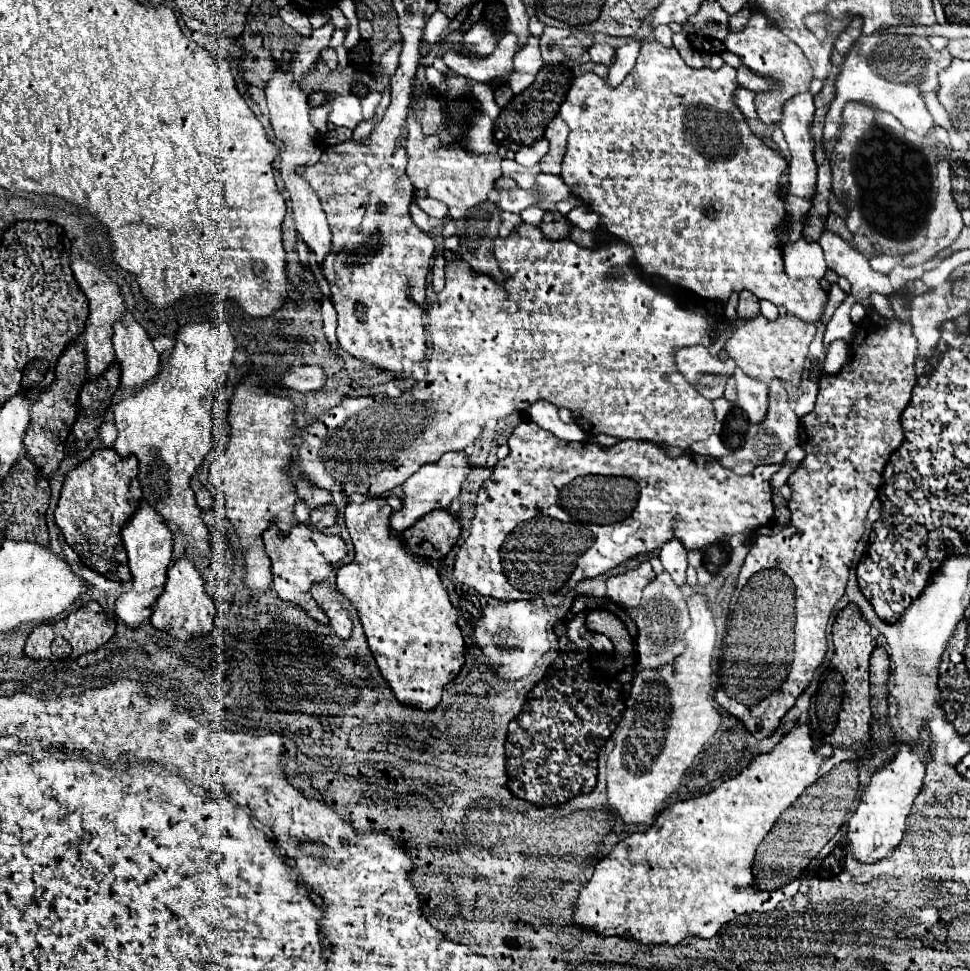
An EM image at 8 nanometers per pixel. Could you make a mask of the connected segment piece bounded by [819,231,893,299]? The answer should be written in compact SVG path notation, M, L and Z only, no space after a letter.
M823 231L819 245L825 251L827 267L851 283L851 293L857 299L867 299L875 291L881 295L893 293L889 277L879 271L873 271L867 257L855 247L851 247L847 241L843 241L839 235Z

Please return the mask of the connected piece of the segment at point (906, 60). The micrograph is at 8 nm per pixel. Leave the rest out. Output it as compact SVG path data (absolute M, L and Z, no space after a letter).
M861 35L849 53L843 57L841 71L835 79L835 99L829 107L823 137L829 141L835 137L839 129L839 113L847 101L861 101L873 107L881 107L895 115L907 129L915 131L917 135L927 135L931 127L935 127L923 99L919 97L921 87L919 81L925 75L925 59L935 71L945 69L951 63L949 51L935 51L927 39L921 37L905 37L905 35Z

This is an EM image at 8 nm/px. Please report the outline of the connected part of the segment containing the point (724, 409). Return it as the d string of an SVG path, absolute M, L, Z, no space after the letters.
M719 397L719 399L713 401L713 405L715 405L715 415L717 415L717 419L723 423L733 408L731 401L727 401L725 397Z

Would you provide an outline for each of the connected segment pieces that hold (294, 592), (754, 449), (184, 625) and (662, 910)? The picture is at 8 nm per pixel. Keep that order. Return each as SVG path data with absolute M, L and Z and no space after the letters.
M271 523L269 529L265 529L265 533L263 533L263 541L265 541L267 555L271 559L273 589L279 593L279 597L285 599L285 601L293 601L295 605L303 607L313 619L317 619L319 623L327 625L329 617L319 607L319 603L313 599L313 595L309 593L309 589L311 589L311 585L315 581L325 581L329 577L329 573L333 571L335 563L341 561L347 555L345 541L339 535L319 533L309 523L295 525L287 535L279 533L277 525Z
M773 379L769 383L769 411L767 411L767 417L761 423L755 423L755 425L749 427L743 447L735 451L737 459L721 459L721 461L729 469L735 465L735 461L743 461L743 459L753 461L755 465L783 463L785 453L795 445L797 445L797 417L795 417L793 409L789 407L789 397L787 397L787 391L785 391L783 383L779 379Z
M179 557L175 561L175 565L169 569L165 589L153 605L153 615L151 615L153 627L163 629L177 639L187 639L193 635L209 633L213 629L215 617L217 617L217 607L215 607L211 595L205 591L205 579L203 579L201 571L197 569L193 559Z
M797 723L789 733L783 735L773 751L757 755L737 777L723 781L707 795L669 805L659 813L647 831L633 833L617 843L613 851L595 865L591 881L581 889L573 921L603 935L625 935L647 945L677 945L691 935L703 939L713 937L721 925L729 923L737 915L773 911L781 901L791 899L799 891L801 877L775 891L761 889L753 875L755 849L771 831L779 815L809 785L813 785L835 763L859 755L859 751L861 749L855 747L831 747L821 739L813 739L811 723Z

